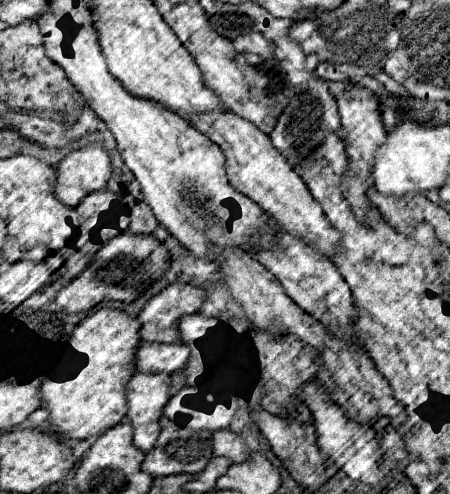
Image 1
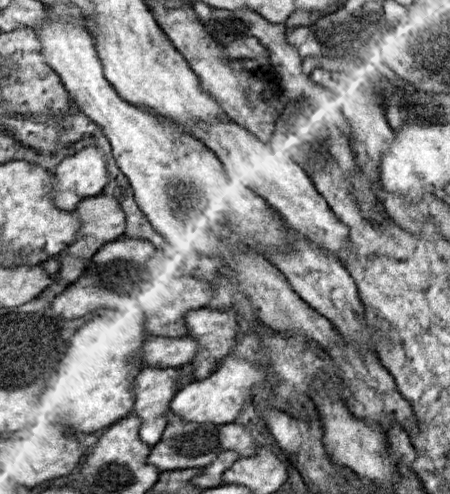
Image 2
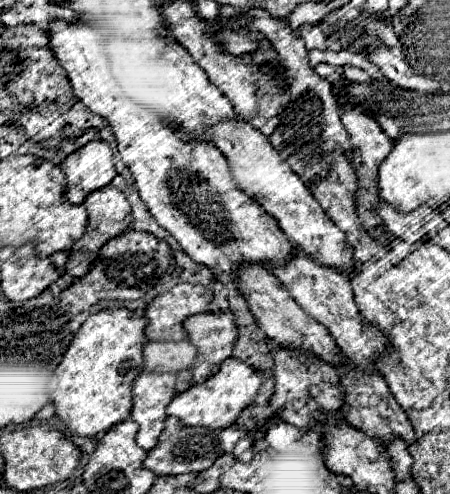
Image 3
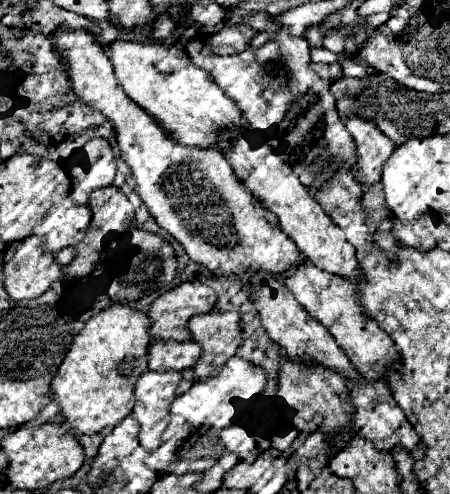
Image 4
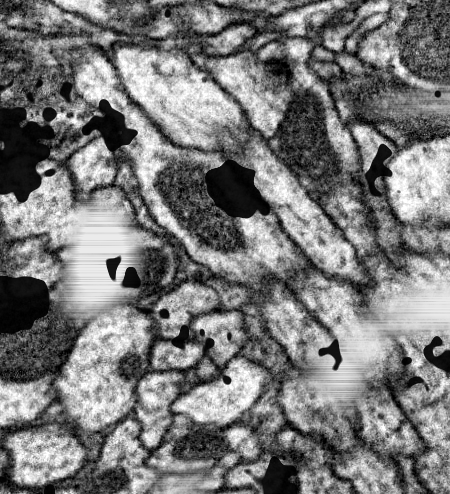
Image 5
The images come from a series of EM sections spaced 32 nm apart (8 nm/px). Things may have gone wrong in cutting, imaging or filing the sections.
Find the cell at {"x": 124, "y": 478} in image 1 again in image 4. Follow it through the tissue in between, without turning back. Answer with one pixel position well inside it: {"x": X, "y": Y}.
{"x": 119, "y": 480}

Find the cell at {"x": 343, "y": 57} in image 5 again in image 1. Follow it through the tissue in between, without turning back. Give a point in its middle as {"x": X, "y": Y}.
{"x": 377, "y": 87}

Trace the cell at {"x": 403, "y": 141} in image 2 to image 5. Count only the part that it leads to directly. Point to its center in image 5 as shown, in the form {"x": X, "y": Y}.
{"x": 428, "y": 182}

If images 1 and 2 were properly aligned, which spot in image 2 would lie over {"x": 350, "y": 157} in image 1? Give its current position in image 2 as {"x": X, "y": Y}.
{"x": 355, "y": 151}

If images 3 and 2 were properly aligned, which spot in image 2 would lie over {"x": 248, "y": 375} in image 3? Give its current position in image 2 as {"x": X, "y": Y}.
{"x": 253, "y": 370}

